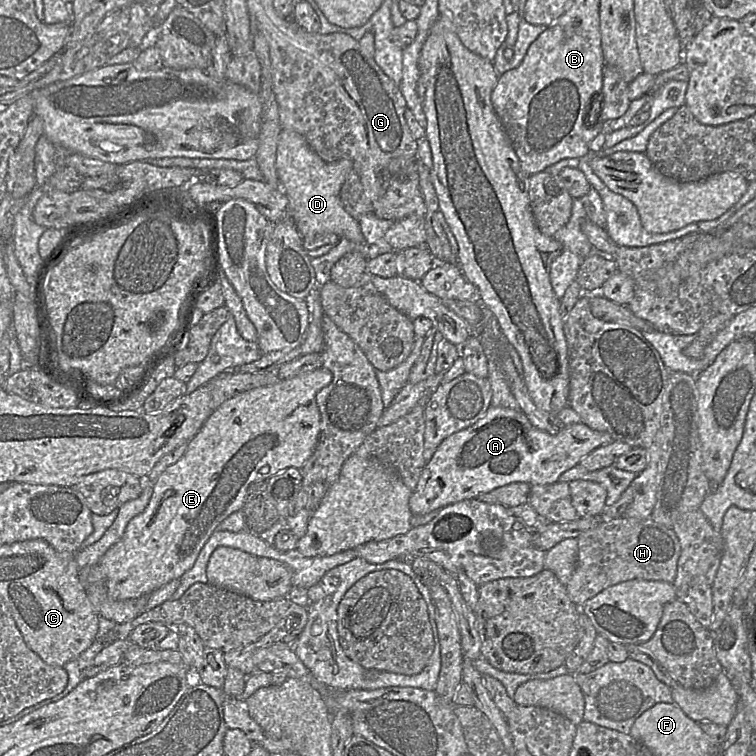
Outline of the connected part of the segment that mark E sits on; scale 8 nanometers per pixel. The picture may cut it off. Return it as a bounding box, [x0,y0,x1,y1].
[88,368,331,600]

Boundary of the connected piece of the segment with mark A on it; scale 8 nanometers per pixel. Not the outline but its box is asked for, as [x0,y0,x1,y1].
[409,406,613,516]

